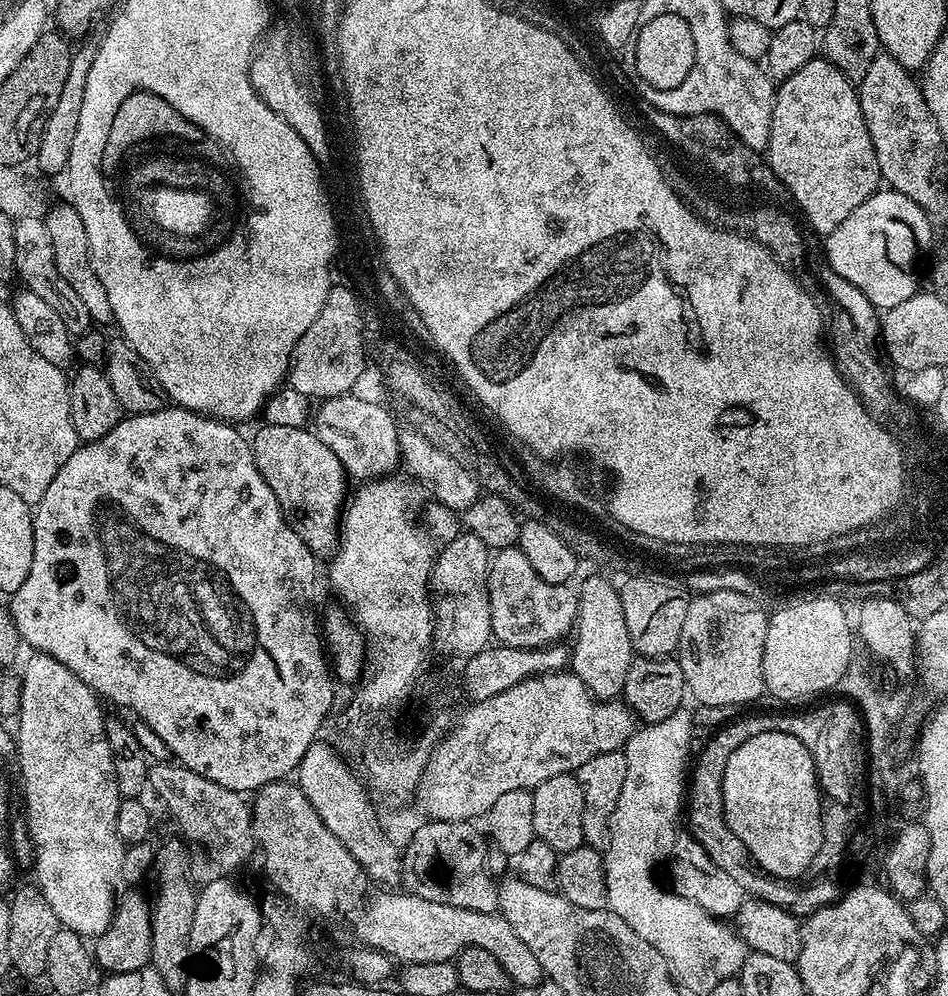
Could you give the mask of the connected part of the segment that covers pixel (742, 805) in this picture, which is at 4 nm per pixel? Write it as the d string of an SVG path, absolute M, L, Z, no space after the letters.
M763 732L754 734L749 740L741 739L737 748L730 751L730 762L722 778L722 798L724 799L724 817L738 834L742 846L746 846L757 868L777 880L785 882L799 881L804 871L812 868L815 855L822 846L823 822L821 820L821 790L817 784L815 764L811 760L810 750L785 732Z

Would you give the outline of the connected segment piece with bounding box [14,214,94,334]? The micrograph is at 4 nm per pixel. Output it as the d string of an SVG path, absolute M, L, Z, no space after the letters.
M29 214L16 220L14 226L15 257L17 266L15 275L21 280L23 287L41 296L47 305L52 306L66 324L66 330L72 334L87 332L93 327L90 314L81 303L81 299L74 294L74 289L62 278L58 272L57 263L54 262L53 243L50 234L46 231L43 219L39 215Z

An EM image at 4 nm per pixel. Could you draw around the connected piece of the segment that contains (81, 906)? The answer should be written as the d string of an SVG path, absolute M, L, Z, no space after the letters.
M32 654L29 657L29 660L24 664L24 676L22 675L20 680L21 702L18 713L20 725L15 725L14 728L16 737L14 760L15 763L20 763L20 780L24 783L24 808L28 811L26 827L28 838L32 842L34 861L36 860L36 877L34 877L34 880L40 892L46 898L46 902L50 902L50 910L54 910L54 914L63 927L74 930L79 936L95 938L102 935L110 926L116 911L116 901L118 899L116 884L121 883L120 871L122 870L122 858L126 847L122 838L118 838L118 806L122 797L118 790L118 778L114 770L114 758L110 750L110 742L106 738L106 730L104 729L106 713L100 709L100 704L102 705L101 697L92 692L90 686L86 686L86 682L82 682L82 678L78 678L78 674L66 670L66 666L62 666L62 662L58 662L58 658L50 658L39 654Z

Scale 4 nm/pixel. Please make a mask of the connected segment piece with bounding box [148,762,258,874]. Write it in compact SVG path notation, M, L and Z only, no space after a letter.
M152 762L148 766L148 788L164 799L176 824L196 844L208 851L208 856L221 868L221 873L236 874L240 867L257 851L256 831L252 825L249 801L241 793L226 790L202 774L175 762Z

